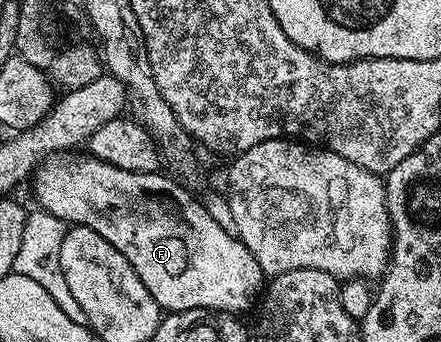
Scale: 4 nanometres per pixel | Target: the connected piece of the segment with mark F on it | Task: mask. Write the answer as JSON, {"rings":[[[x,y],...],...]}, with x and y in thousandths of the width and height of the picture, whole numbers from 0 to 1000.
{"rings":[[[154,442],[111,453],[82,485],[68,529],[82,561],[79,596],[156,661],[193,658],[204,664],[204,675],[222,675],[249,722],[277,734],[295,781],[313,792],[313,816],[331,827],[331,851],[340,851],[363,889],[365,906],[410,915],[424,904],[476,904],[499,921],[553,921],[571,877],[592,865],[603,804],[594,781],[585,781],[585,757],[567,746],[533,678],[494,664],[476,617],[467,617],[460,585],[451,573],[433,576],[397,515],[370,518],[363,500],[286,500],[206,453],[163,456],[172,453]]]}

